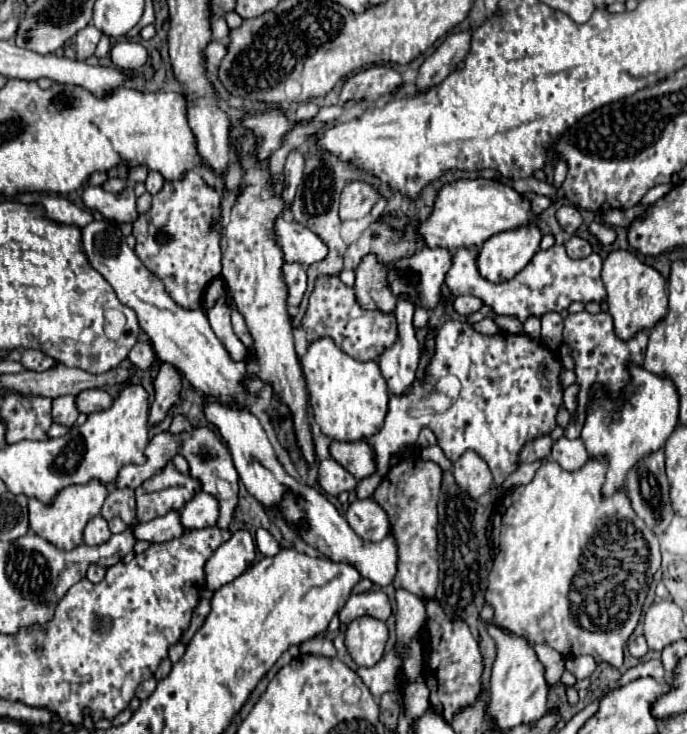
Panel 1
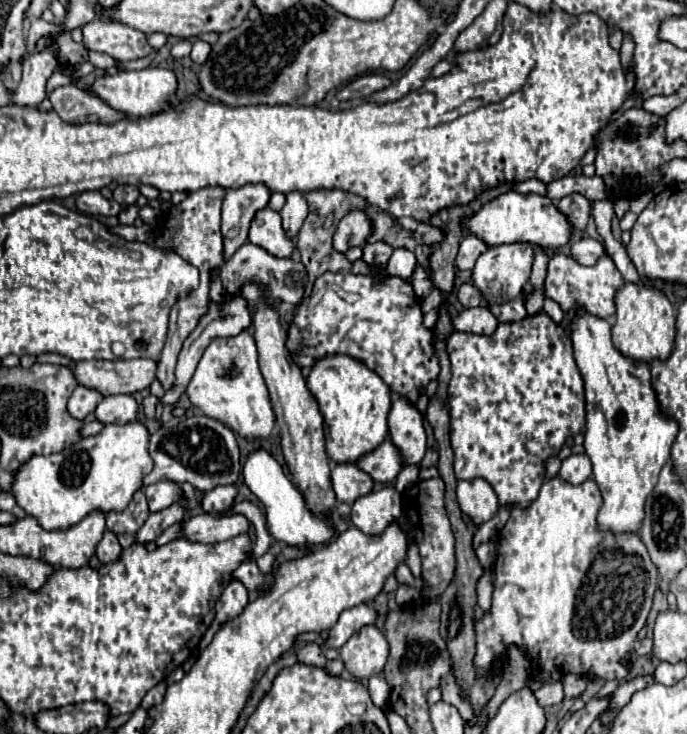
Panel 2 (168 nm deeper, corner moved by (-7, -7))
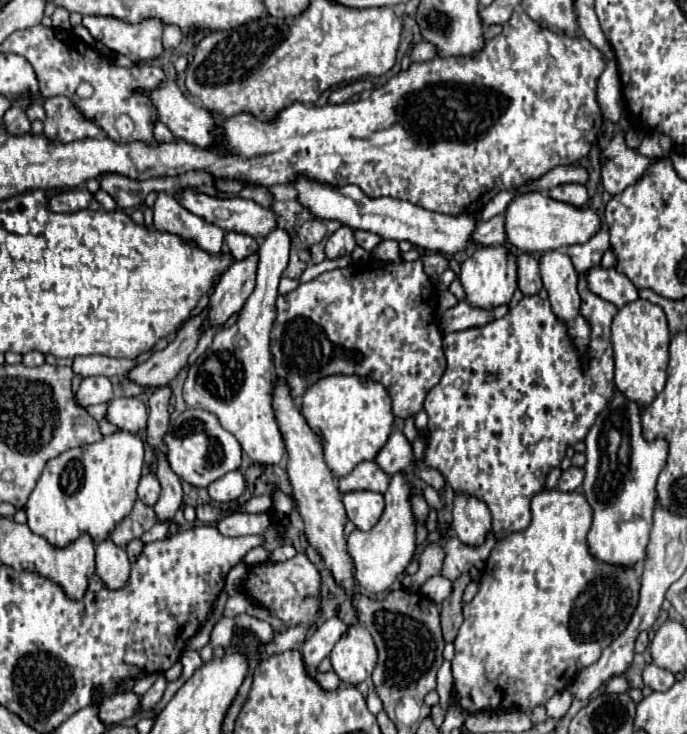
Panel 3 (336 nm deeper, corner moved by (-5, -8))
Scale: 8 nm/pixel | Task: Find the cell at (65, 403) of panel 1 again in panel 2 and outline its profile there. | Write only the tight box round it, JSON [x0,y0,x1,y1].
[68,387,102,421]

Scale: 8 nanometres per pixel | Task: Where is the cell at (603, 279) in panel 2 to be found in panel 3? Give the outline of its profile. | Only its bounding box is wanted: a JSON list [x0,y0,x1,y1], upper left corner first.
[588,266,638,308]

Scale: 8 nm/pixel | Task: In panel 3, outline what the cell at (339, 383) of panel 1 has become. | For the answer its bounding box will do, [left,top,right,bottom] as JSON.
[302,376,392,478]

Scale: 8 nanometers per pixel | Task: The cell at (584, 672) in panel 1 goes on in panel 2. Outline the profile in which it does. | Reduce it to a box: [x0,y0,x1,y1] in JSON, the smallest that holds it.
[564,675,588,699]

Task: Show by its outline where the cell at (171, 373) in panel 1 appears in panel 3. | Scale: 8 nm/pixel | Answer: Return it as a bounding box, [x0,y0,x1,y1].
[206,252,258,328]

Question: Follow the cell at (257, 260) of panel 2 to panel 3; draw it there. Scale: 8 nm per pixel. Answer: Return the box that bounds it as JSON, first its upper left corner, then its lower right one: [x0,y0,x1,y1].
[224,232,258,260]

